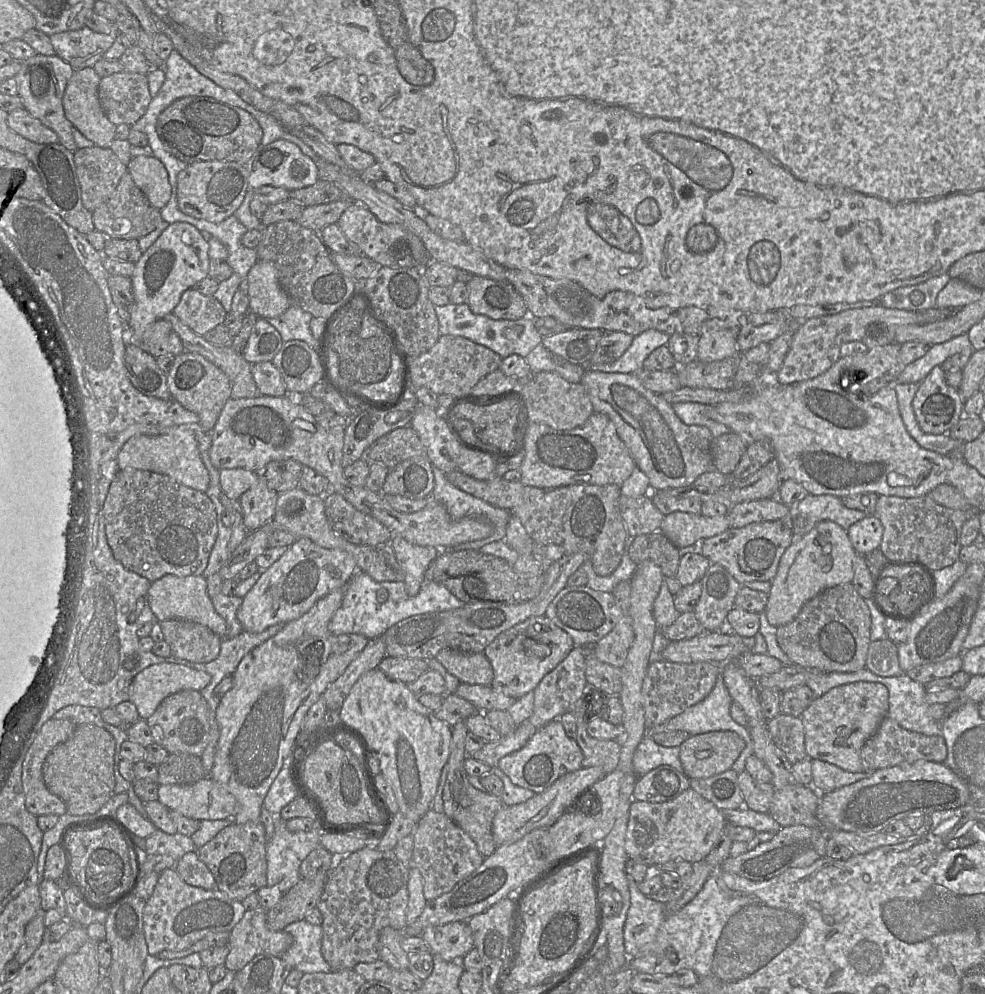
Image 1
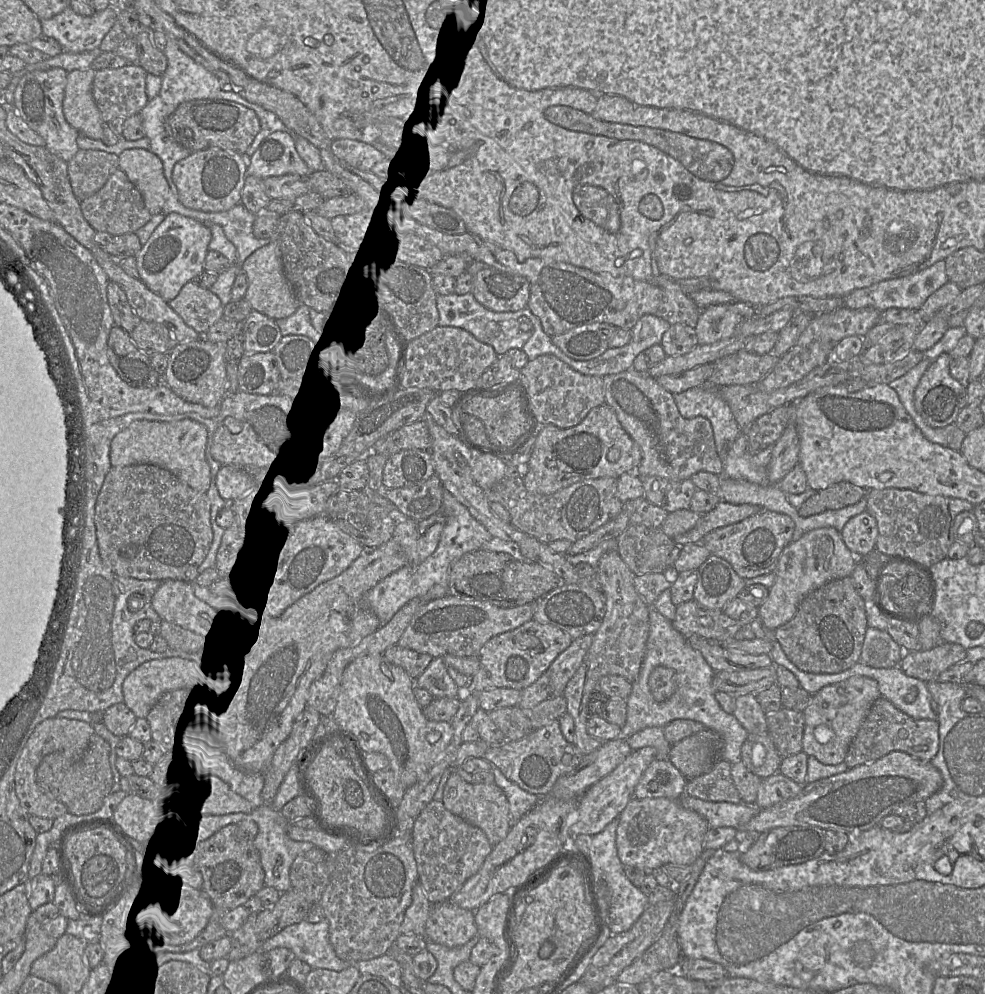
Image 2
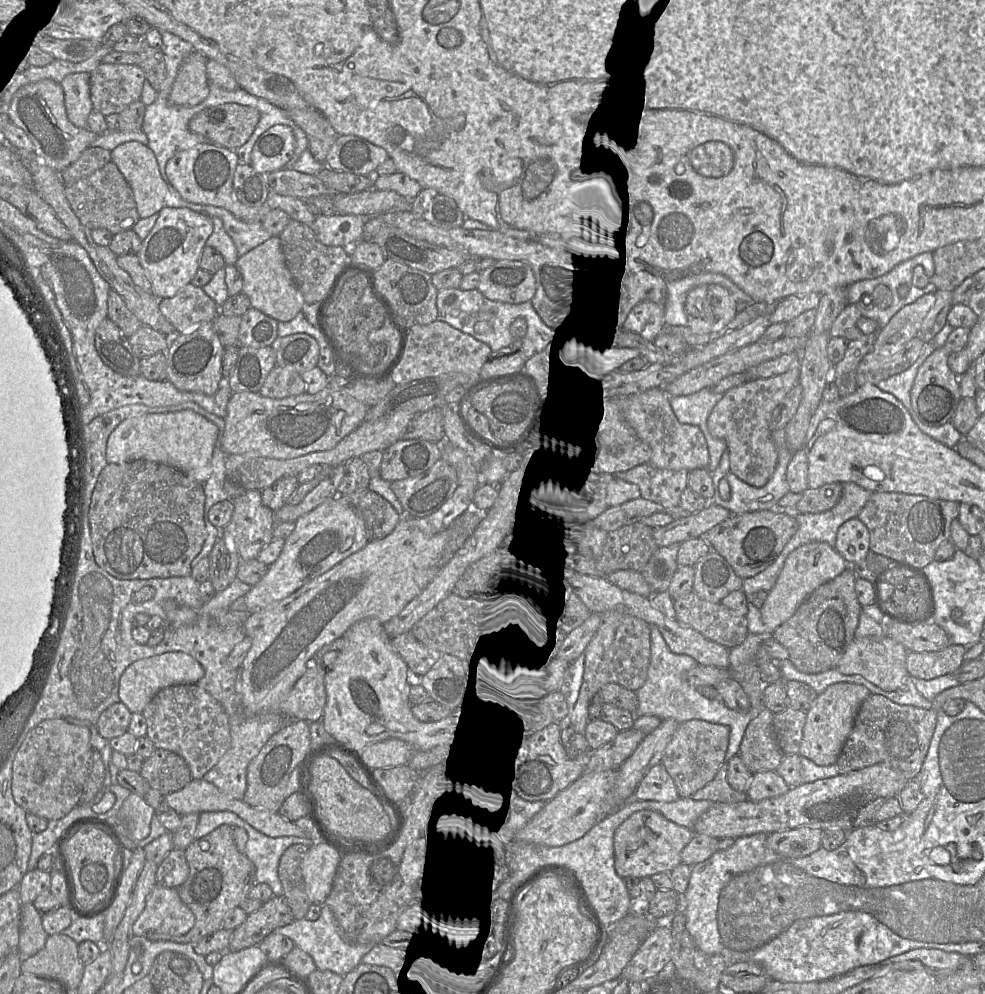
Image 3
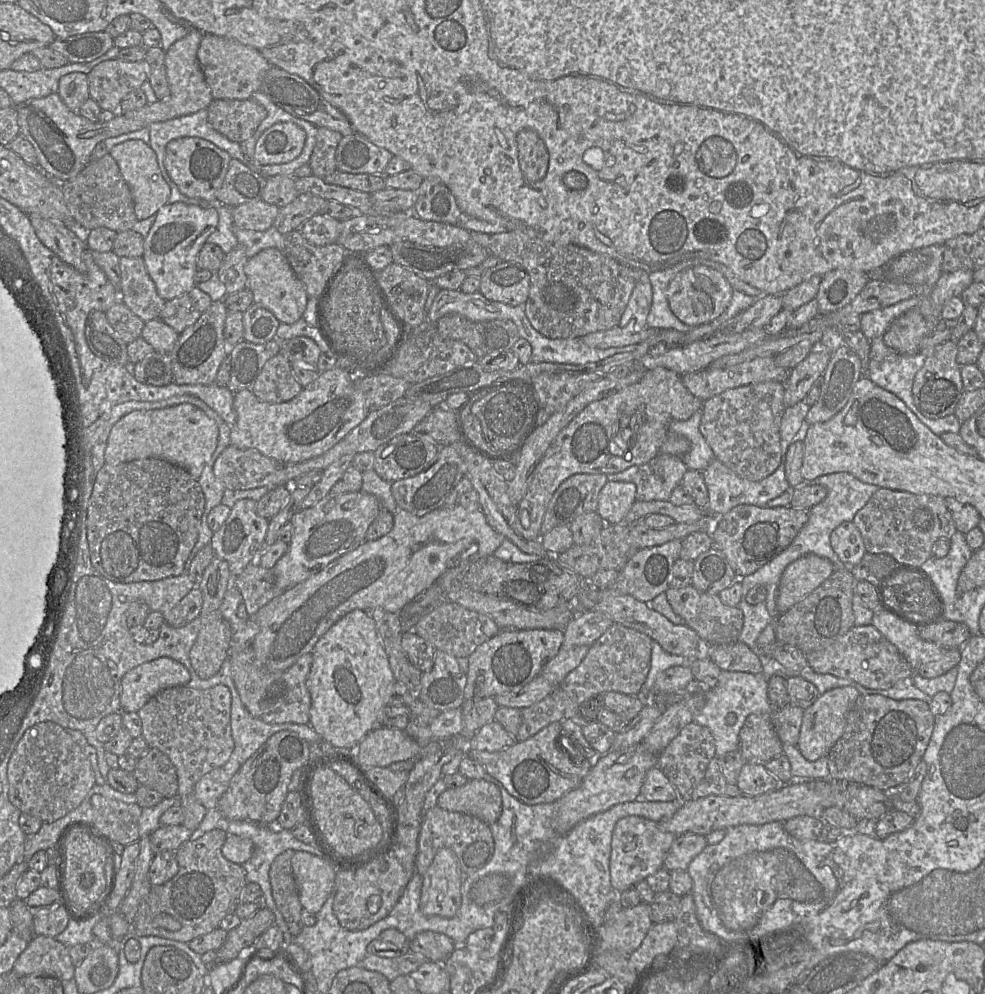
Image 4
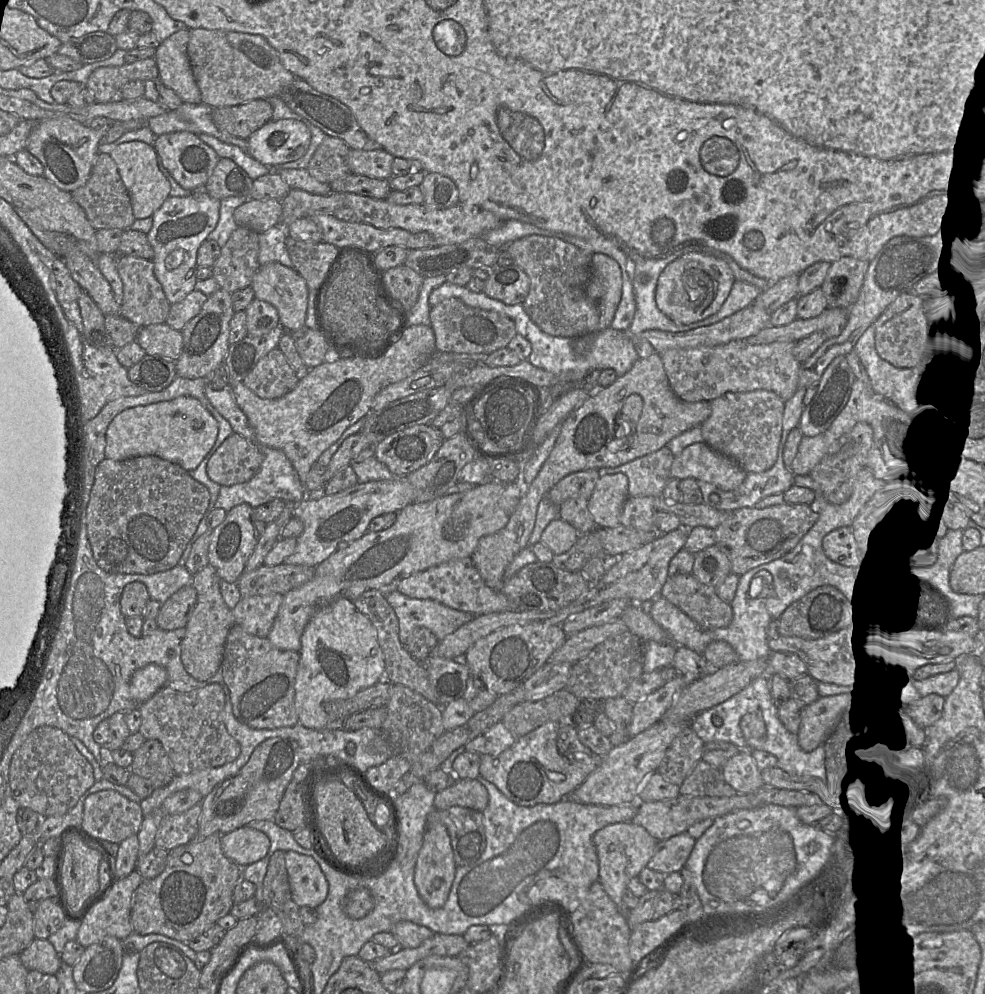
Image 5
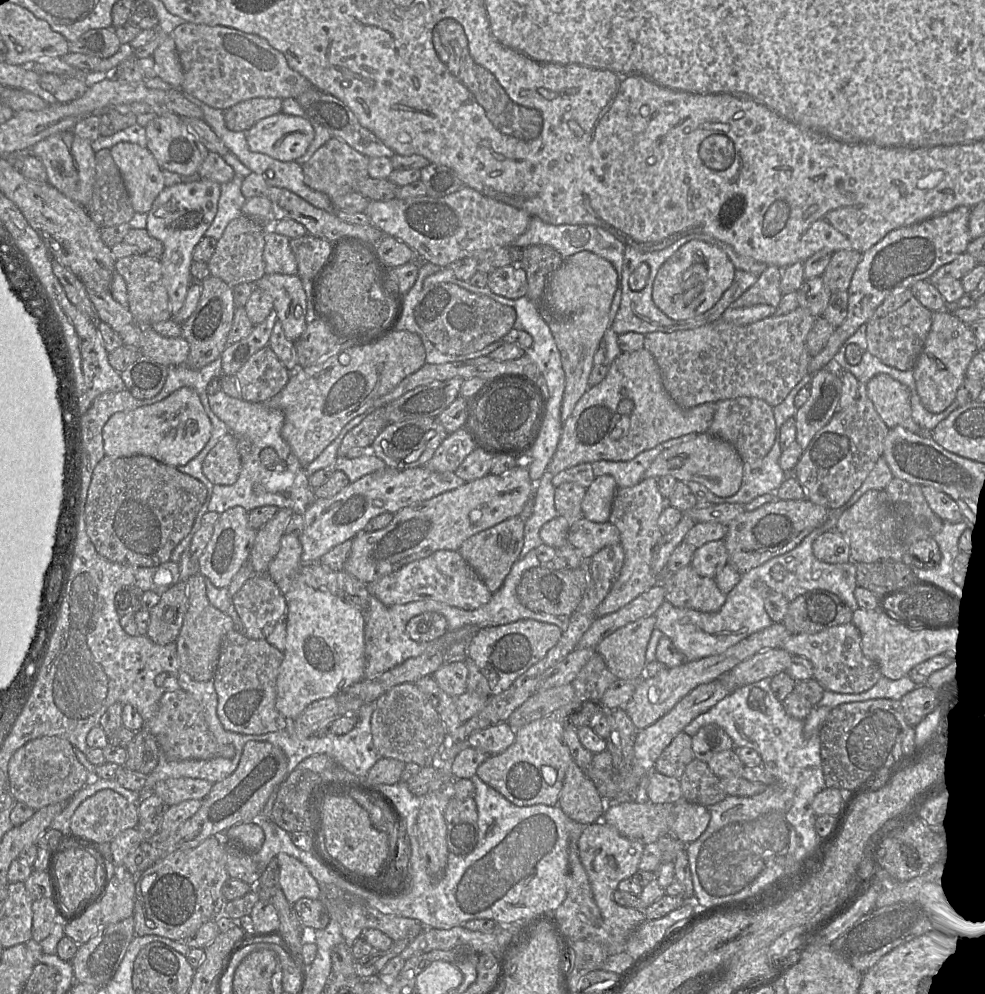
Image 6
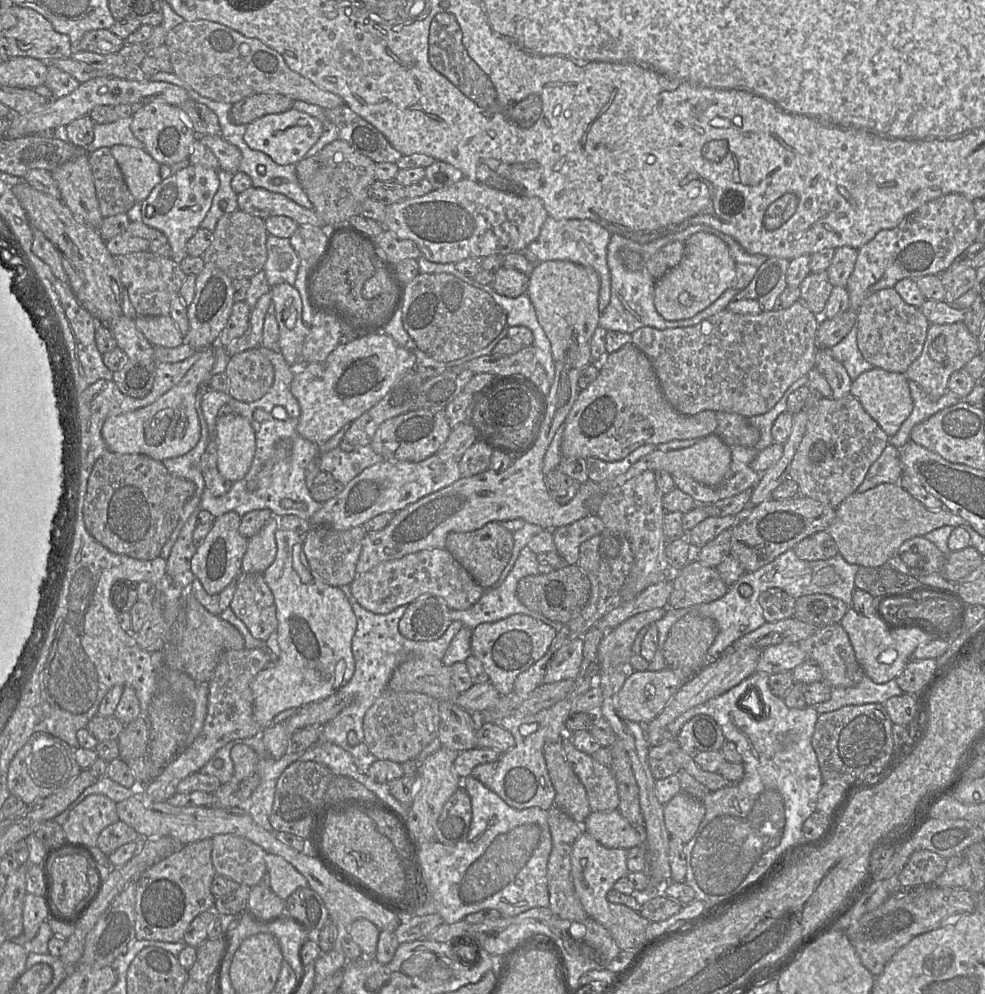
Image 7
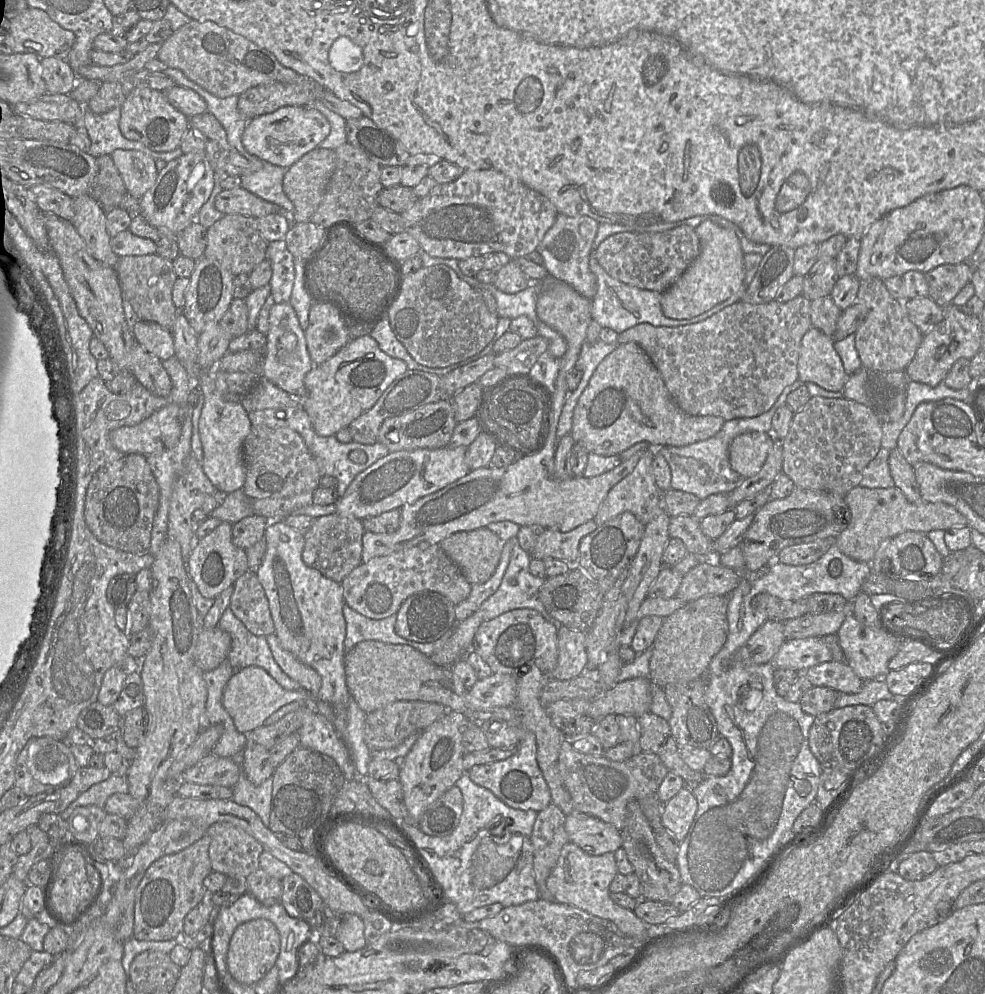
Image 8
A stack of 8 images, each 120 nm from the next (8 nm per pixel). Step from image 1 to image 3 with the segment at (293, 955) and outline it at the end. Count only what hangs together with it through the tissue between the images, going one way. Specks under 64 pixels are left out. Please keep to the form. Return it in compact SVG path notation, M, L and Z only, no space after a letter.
M324 904L321 906L321 915L316 921L308 921L305 918L294 920L289 925L278 928L273 932L277 932L289 938L295 947L308 954L312 958L316 969L331 971L341 976L355 969L372 947L377 946L349 945L345 943L336 930L336 920L333 912Z

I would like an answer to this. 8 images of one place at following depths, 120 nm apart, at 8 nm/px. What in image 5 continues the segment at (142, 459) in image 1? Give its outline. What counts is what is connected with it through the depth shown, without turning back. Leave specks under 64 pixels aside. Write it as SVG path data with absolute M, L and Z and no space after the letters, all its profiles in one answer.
M181 396L170 401L128 408L116 415L106 431L105 458L126 460L157 456L191 471L209 453L217 434L218 423L203 405L193 397Z

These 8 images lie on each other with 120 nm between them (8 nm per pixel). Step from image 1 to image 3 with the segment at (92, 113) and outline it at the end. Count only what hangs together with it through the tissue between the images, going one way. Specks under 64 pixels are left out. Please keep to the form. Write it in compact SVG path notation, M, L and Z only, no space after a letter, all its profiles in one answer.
M72 73L61 82L66 114L69 121L79 128L87 128L87 119L93 110L90 98L90 74Z

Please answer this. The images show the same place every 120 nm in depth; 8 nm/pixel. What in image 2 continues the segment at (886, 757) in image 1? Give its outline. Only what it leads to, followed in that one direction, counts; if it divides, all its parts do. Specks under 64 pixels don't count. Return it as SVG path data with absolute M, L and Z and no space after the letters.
M880 696L851 742L844 763L848 769L872 763L895 751L904 752L923 761L931 762L939 749L939 723L937 720L914 719Z

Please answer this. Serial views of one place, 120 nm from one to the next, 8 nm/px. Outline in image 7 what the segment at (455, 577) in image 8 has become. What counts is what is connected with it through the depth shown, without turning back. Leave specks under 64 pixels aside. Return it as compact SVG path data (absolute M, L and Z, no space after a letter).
M434 548L376 565L357 575L350 584L350 591L365 609L376 614L388 614L423 594L441 598L450 609L465 610L478 602L486 590L475 582L447 549Z

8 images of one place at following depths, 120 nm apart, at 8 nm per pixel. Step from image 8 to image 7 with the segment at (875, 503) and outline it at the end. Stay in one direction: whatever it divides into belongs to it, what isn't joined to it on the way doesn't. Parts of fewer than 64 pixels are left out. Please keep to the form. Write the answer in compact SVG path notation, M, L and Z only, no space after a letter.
M883 483L865 492L854 492L836 507L836 516L827 531L839 553L850 564L860 567L880 567L906 541L945 525L959 527L967 521L945 507L931 510L912 497L899 484Z

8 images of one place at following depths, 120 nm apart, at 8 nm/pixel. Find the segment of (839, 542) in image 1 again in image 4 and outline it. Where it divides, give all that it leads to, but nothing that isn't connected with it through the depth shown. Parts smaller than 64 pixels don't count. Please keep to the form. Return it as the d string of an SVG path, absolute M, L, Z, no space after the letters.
M808 554L789 564L782 574L778 589L778 613L784 614L820 586L834 571L830 560L815 554Z

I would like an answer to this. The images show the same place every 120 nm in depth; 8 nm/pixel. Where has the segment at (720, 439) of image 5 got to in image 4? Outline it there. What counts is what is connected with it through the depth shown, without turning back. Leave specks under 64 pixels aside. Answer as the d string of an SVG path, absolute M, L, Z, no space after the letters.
M767 381L728 389L704 401L700 432L720 460L738 476L760 481L781 462L780 427L786 383Z

